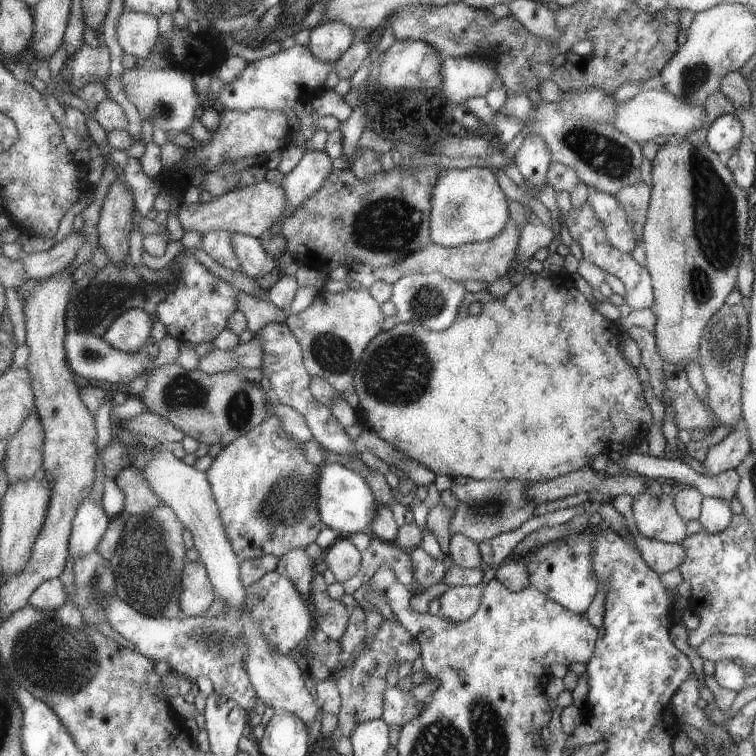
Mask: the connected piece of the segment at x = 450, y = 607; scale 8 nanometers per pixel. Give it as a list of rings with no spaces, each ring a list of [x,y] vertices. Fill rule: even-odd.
[[[482,566],[483,580],[480,585],[450,587],[440,595],[439,616],[451,620],[454,623],[462,623],[471,618],[480,607],[483,599],[485,585],[495,579],[495,573],[499,566]]]

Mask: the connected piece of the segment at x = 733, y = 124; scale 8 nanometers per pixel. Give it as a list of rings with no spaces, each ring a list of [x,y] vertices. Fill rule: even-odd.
[[[726,114],[710,124],[707,144],[712,151],[723,157],[736,150],[744,138],[740,120],[732,114]]]

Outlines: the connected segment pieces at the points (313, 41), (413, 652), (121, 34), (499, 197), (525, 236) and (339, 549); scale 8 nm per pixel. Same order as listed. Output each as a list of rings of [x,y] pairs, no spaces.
[[[328,19],[312,29],[308,50],[318,56],[318,60],[337,62],[355,43],[354,31],[338,20]]]
[[[386,618],[382,620],[376,636],[372,638],[370,646],[366,646],[366,642],[360,645],[360,652],[356,658],[352,658],[352,662],[348,664],[348,668],[340,668],[336,672],[331,672],[329,680],[334,680],[338,684],[340,690],[341,708],[338,714],[338,730],[340,737],[350,738],[352,730],[368,720],[378,719],[383,714],[383,695],[386,690],[386,674],[390,670],[390,666],[394,662],[414,662],[422,654],[420,643],[401,624],[398,624],[394,618]]]
[[[123,10],[116,24],[116,33],[122,50],[145,62],[150,60],[160,36],[156,16],[134,10]]]
[[[490,168],[448,169],[432,190],[431,238],[433,244],[454,248],[467,243],[485,242],[503,233],[508,222],[508,198],[498,186]]]
[[[539,220],[532,223],[527,222],[520,233],[516,261],[522,264],[530,262],[538,250],[548,248],[554,236],[551,226],[543,224]]]
[[[339,535],[334,545],[326,550],[326,566],[341,585],[356,576],[361,568],[361,552],[349,536]]]

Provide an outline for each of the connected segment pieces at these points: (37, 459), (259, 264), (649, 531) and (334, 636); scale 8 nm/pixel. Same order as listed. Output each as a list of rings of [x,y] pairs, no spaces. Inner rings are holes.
[[[36,410],[28,414],[18,434],[8,441],[4,472],[8,485],[43,471],[44,428]]]
[[[230,232],[230,236],[234,254],[240,262],[240,271],[250,279],[260,278],[274,270],[274,260],[270,260],[260,239],[236,232]]]
[[[645,491],[633,498],[632,512],[638,531],[645,538],[672,544],[686,539],[686,520],[672,508],[670,496],[656,497]]]
[[[314,573],[311,590],[314,626],[322,630],[330,640],[340,641],[340,638],[344,638],[344,634],[346,634],[350,614],[344,608],[341,600],[328,598],[326,588],[328,586],[322,578],[322,573]]]

